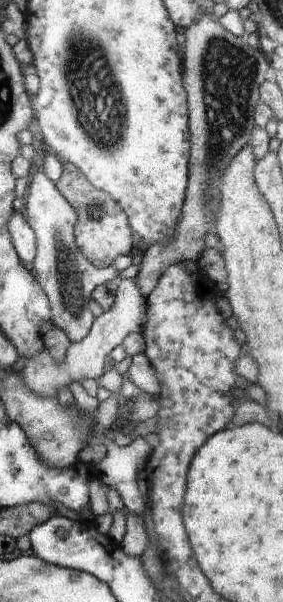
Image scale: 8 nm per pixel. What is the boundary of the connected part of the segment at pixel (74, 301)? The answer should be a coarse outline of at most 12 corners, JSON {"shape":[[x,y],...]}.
{"shape":[[42,170],[23,213],[51,322],[72,343],[89,334],[97,268],[74,236],[77,212]]}

